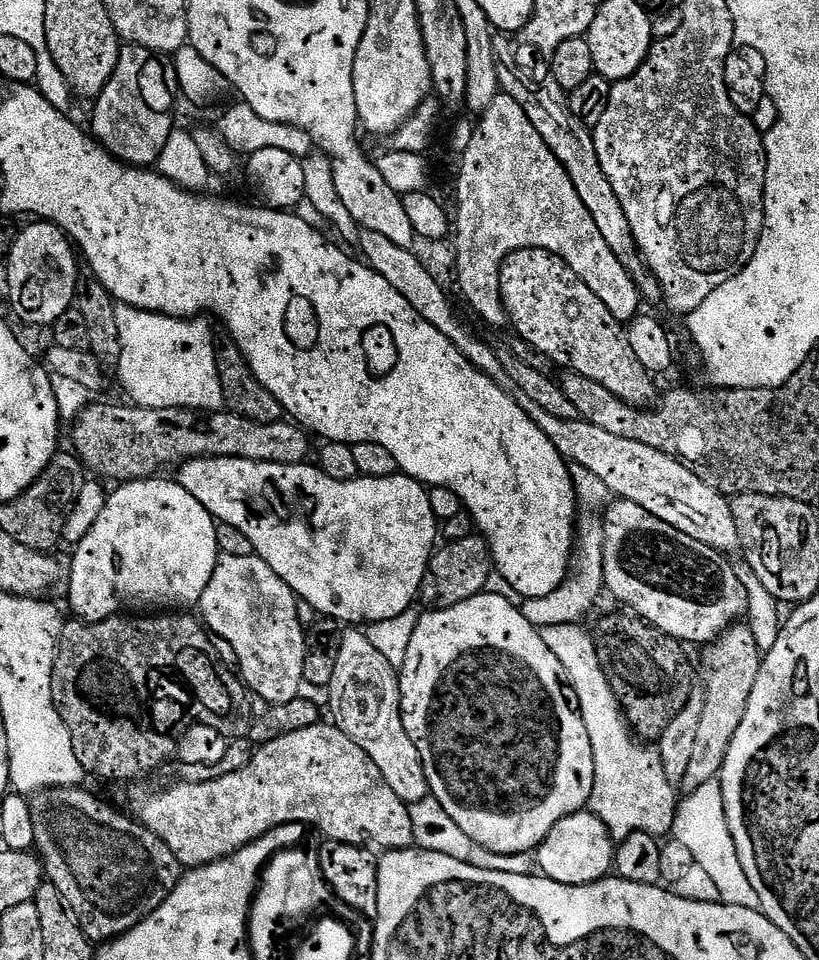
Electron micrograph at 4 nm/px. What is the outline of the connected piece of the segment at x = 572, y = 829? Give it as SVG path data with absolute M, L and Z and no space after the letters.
M581 810L558 822L538 851L552 863L548 879L559 884L596 884L613 875L618 857L618 844L607 825L594 811Z

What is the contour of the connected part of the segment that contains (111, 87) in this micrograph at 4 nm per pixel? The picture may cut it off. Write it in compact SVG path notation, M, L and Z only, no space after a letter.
M156 54L136 55L140 56L134 57L132 64L125 63L104 88L91 131L116 159L138 168L151 169L159 163L178 121L170 105L156 104L160 100L160 79L164 76L160 69L161 57Z

